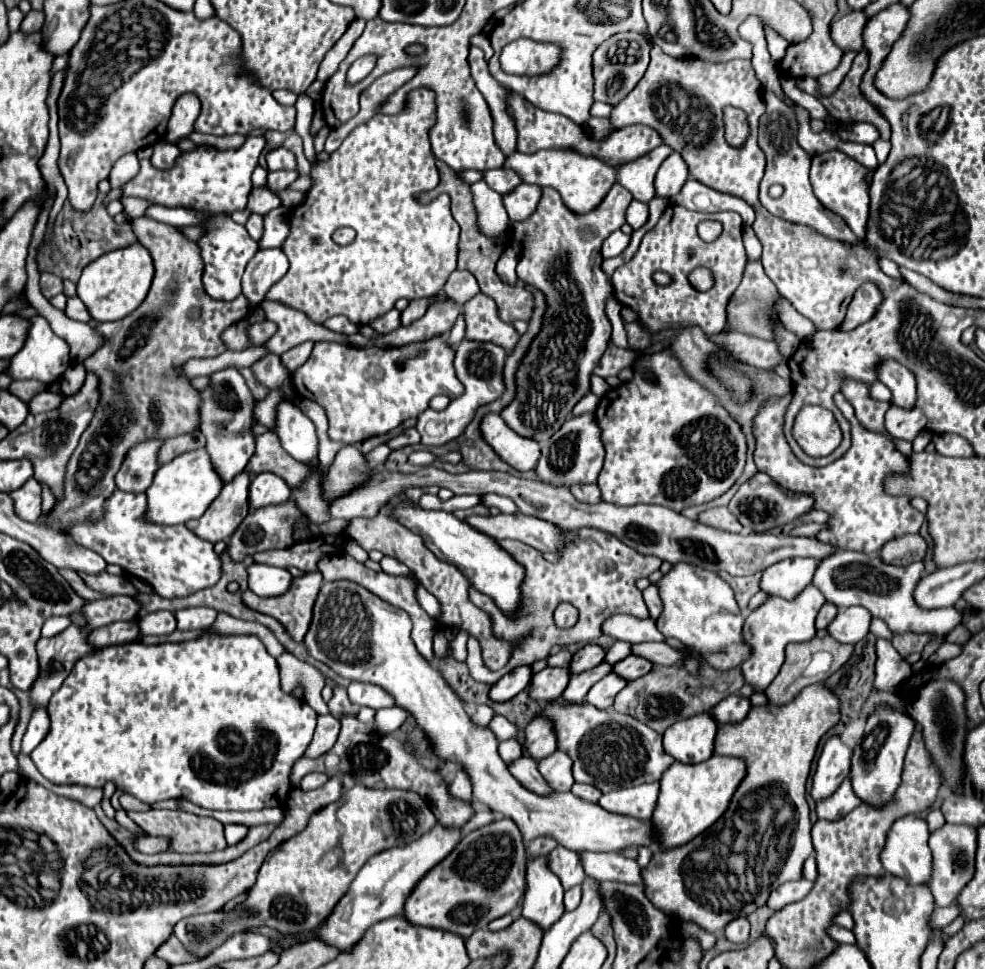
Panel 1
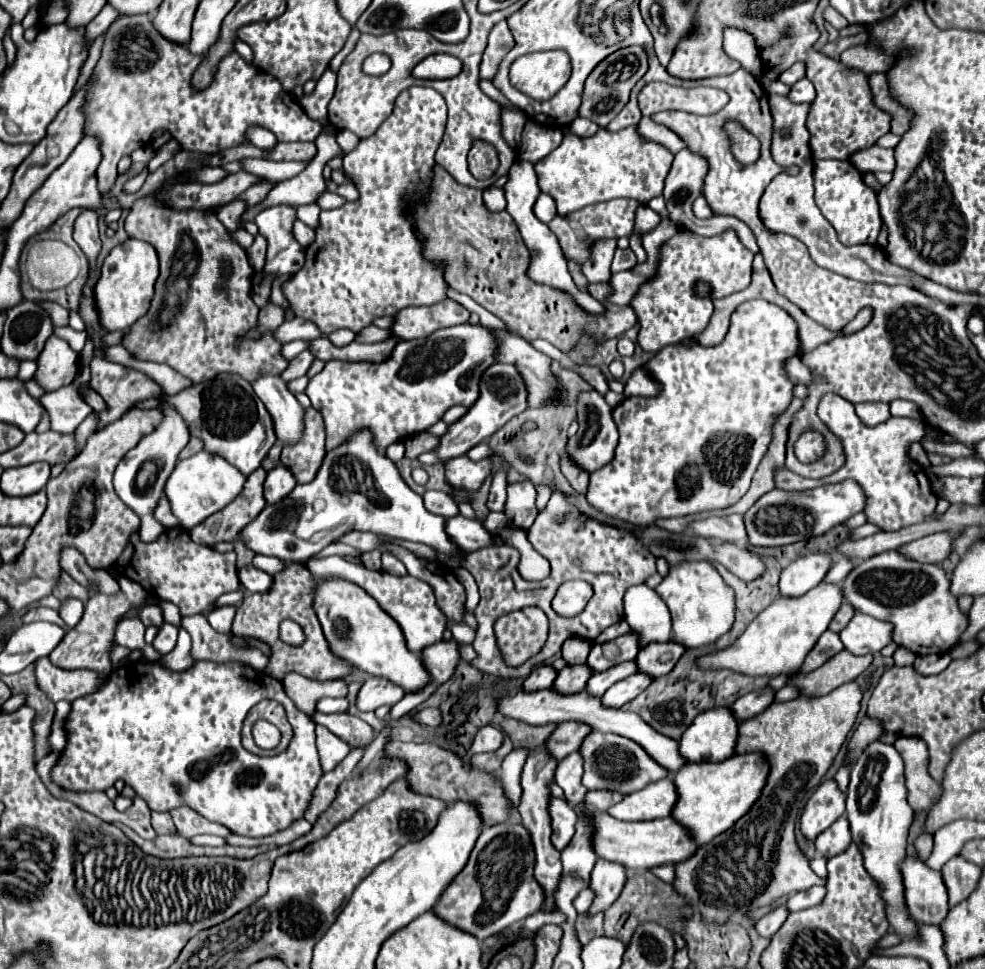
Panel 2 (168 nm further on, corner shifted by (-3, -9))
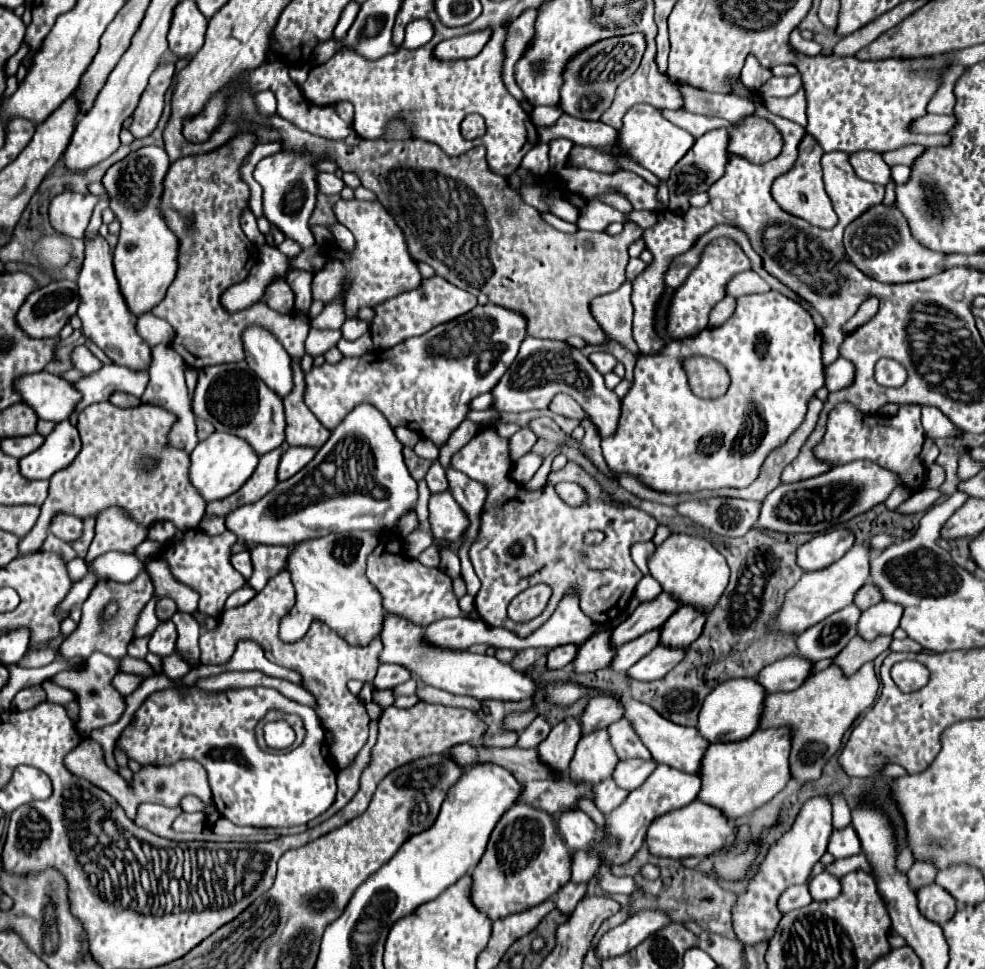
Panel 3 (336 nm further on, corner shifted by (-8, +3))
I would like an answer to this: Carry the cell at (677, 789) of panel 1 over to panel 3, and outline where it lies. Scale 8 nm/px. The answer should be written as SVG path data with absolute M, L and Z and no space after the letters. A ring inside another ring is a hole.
M787 728L755 730L749 738L729 744L709 744L701 768L699 800L721 810L729 820L741 820L767 804L791 780L789 774L791 738Z

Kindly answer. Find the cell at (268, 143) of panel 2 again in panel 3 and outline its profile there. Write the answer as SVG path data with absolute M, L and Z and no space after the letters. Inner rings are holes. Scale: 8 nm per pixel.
M259 92L253 102L259 116L275 116L275 96L271 92Z

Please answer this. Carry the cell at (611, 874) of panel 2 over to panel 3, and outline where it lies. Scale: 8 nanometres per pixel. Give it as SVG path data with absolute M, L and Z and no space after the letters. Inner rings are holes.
M659 764L651 776L639 786L635 788L621 806L617 806L607 818L605 818L605 834L613 836L617 842L615 844L605 844L603 846L603 855L610 866L621 866L628 862L635 853L642 847L645 840L645 830L649 820L653 820L655 816L661 816L663 812L671 812L677 808L687 806L689 802L693 802L699 794L699 776L689 774L689 772L681 772L677 768Z

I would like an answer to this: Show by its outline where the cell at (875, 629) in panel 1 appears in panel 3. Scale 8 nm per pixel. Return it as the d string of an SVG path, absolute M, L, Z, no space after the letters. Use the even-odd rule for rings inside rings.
M909 638L904 640L893 640L893 642L891 642L891 651L893 652L919 653L921 650L921 645Z

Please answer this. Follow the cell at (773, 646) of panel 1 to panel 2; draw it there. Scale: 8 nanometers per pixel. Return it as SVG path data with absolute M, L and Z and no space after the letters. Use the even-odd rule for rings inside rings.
M820 582L816 588L812 588L802 596L794 596L794 598L780 596L762 614L758 614L752 620L752 624L736 640L736 644L732 644L726 650L702 656L698 664L704 670L730 668L748 676L764 676L764 674L778 676L784 672L792 672L800 668L802 660L816 644L818 636L828 628L842 600L844 600L842 586L830 582Z

